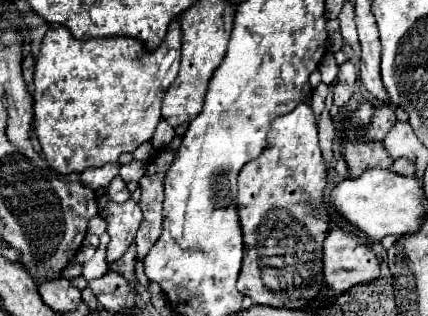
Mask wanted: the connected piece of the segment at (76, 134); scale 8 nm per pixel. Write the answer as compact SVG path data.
M177 20L169 24L165 40L153 50L129 36L77 40L63 26L51 26L43 38L33 80L35 134L51 168L59 174L71 174L83 172L89 166L117 164L123 152L135 152L139 144L151 140L161 120L161 100L165 90L179 72L181 45L181 26Z

